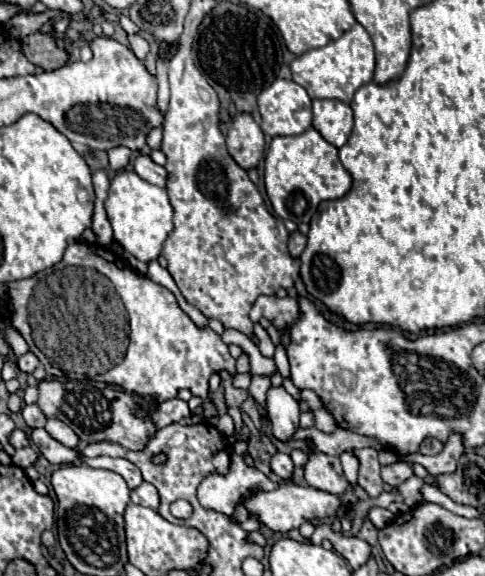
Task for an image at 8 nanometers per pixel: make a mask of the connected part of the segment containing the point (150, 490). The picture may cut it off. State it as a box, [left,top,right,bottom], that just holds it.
[132,483,160,509]

